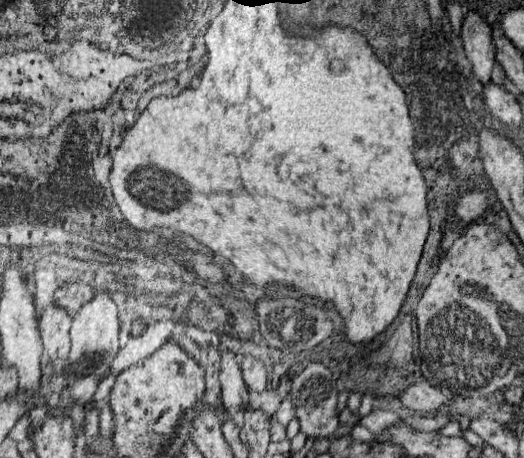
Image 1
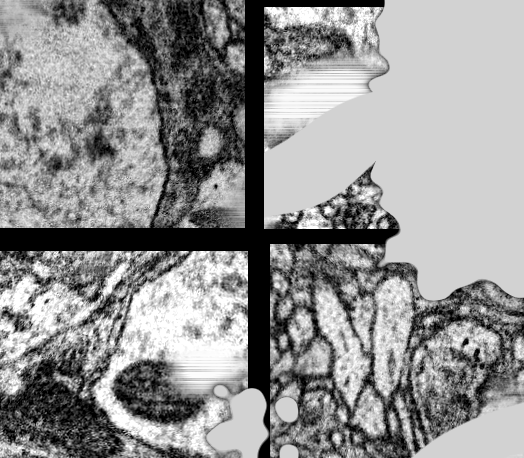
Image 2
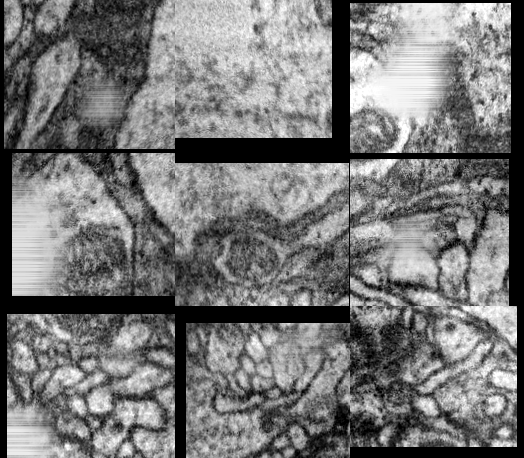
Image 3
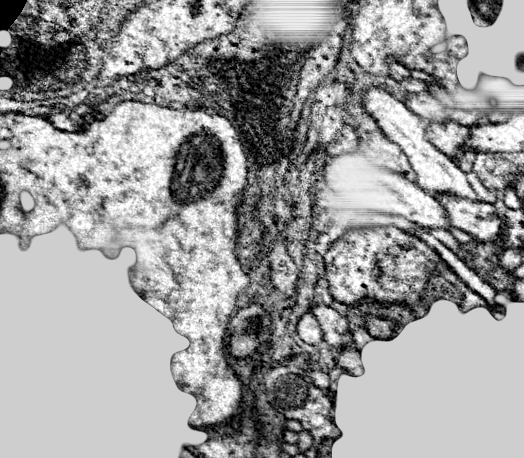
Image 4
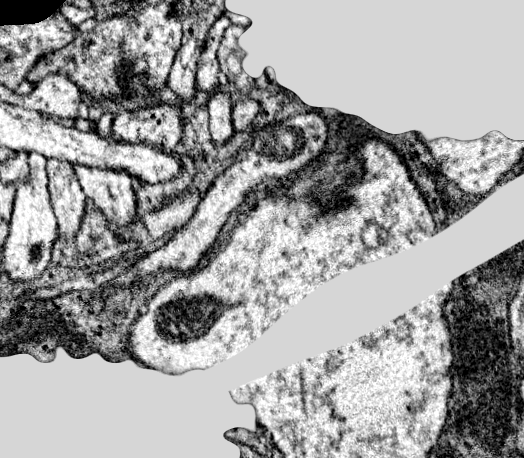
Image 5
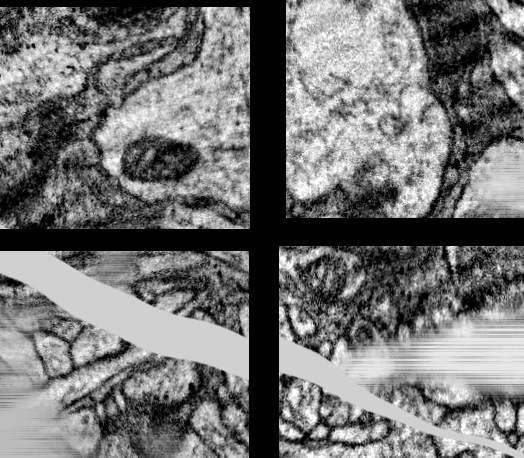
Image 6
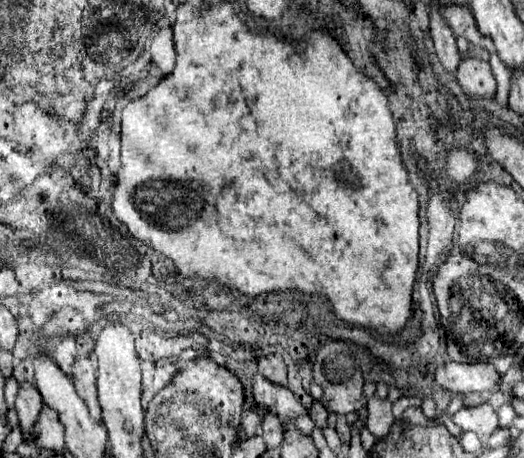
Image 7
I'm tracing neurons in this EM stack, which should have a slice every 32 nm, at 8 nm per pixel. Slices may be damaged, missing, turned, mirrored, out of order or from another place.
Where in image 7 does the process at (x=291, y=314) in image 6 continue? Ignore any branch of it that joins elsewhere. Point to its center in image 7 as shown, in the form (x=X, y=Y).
(x=272, y=367)

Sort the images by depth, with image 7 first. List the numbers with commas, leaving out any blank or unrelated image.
7, 2, 4, 1, 3, 6, 5

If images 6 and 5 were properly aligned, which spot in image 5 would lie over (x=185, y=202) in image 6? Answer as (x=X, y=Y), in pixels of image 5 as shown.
(x=201, y=263)

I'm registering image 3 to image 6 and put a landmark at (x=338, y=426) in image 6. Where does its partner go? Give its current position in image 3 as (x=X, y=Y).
(x=260, y=392)

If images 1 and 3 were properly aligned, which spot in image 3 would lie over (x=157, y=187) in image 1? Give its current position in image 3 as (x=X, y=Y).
(x=362, y=135)

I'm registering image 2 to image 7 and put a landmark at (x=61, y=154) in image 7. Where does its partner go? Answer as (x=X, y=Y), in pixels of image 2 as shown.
(x=62, y=336)

